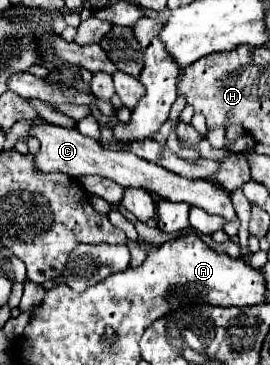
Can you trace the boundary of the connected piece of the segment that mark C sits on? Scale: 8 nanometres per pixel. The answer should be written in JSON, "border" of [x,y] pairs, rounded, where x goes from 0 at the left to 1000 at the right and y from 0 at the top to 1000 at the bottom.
{"border":[[[137,345],[122,351],[130,378],[152,389],[152,416],[130,427],[122,460],[137,471],[233,471],[248,482],[293,488],[307,477],[367,477],[381,488],[404,488],[433,499],[456,515],[530,515],[552,526],[574,526],[596,542],[619,542],[633,553],[693,553],[707,564],[737,564],[774,586],[833,592],[833,603],[870,603],[878,586],[856,559],[856,532],[833,515],[804,515],[804,504],[774,504],[774,493],[700,493],[678,482],[656,482],[567,444],[522,438],[515,427],[485,416],[433,416],[433,411],[389,411],[359,384],[307,373],[285,351],[233,351],[233,345]]]}

